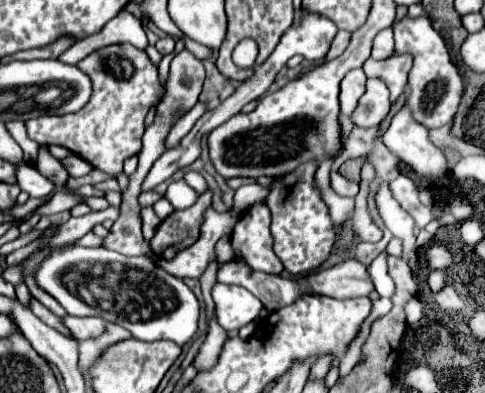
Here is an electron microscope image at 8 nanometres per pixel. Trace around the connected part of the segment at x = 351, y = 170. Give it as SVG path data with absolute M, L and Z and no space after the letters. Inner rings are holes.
M359 158L357 162L351 162L351 164L345 164L343 168L339 168L341 176L345 176L347 180L353 180L353 182L359 182L359 166L363 164L363 160ZM357 164L357 166L355 166Z

